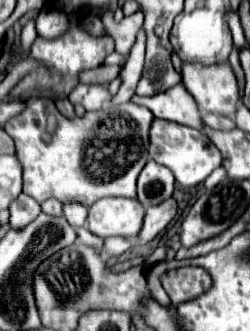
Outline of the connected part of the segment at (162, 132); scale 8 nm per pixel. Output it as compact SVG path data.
M158 118L150 126L150 158L170 168L176 182L186 188L192 188L204 182L210 176L210 172L222 164L222 156L218 148L204 134L200 134L194 128L188 128L176 122L168 122L168 120L158 120Z

